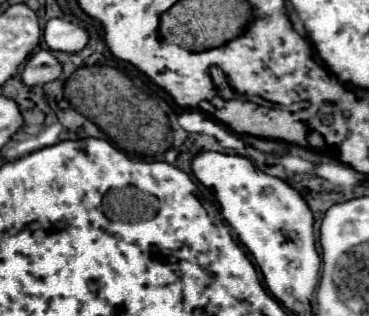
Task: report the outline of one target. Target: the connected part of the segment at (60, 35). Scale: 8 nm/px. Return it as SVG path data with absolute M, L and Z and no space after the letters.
M48 20L44 26L44 42L50 50L80 52L88 42L88 32L68 20Z

